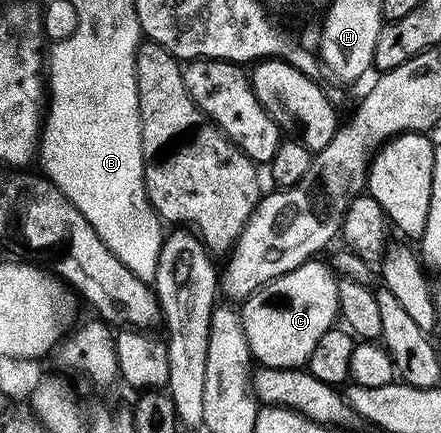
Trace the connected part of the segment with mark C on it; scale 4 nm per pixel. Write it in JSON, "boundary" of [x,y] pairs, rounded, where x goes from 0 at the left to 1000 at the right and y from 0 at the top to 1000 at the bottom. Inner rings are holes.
{"boundary":[[[714,596],[671,614],[671,624],[653,624],[653,633],[635,633],[635,642],[583,665],[560,693],[546,695],[549,751],[569,824],[599,850],[685,850],[701,843],[717,790],[726,790],[728,776],[760,755],[769,737],[766,651],[769,640],[746,607],[737,598]]]}

